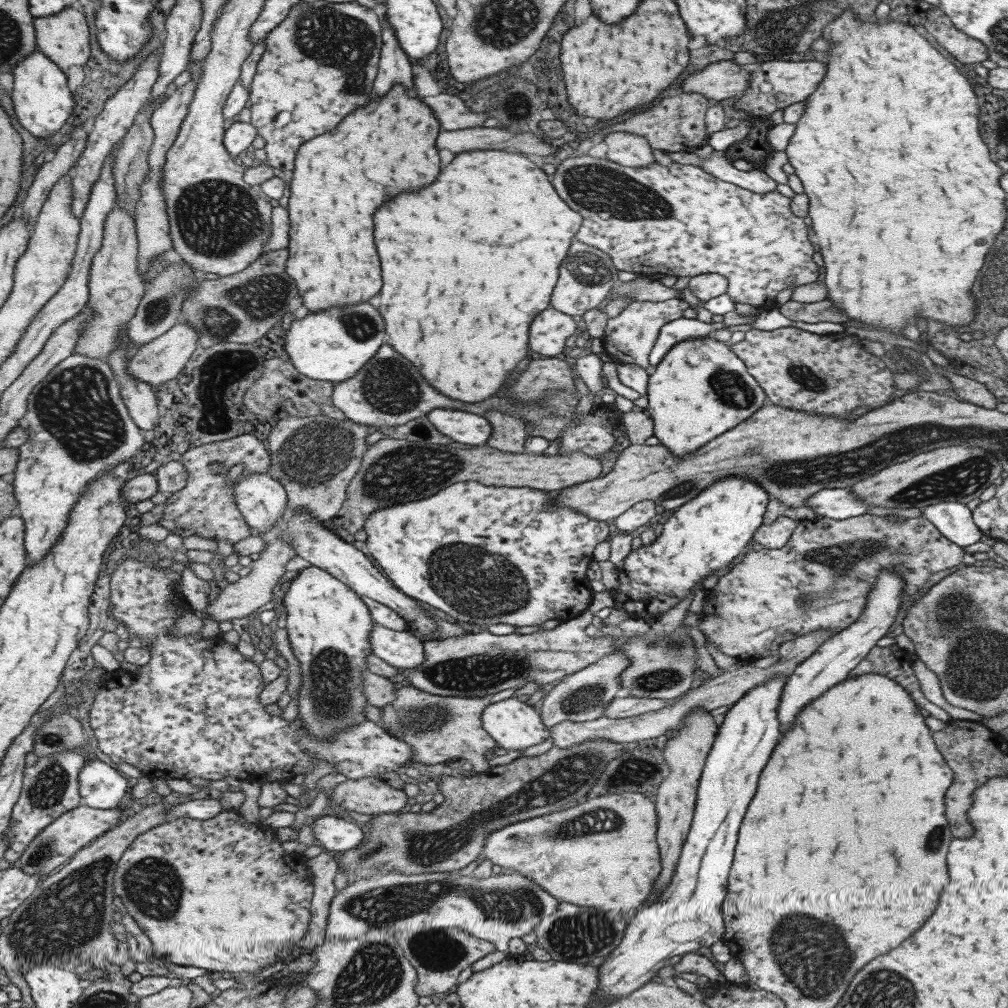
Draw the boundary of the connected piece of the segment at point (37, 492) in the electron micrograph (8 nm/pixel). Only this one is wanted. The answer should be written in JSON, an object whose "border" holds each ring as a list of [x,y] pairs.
{"border":[[[71,353],[61,360],[48,375],[40,380],[26,398],[25,414],[17,426],[25,428],[27,438],[18,446],[18,459],[10,476],[15,512],[24,522],[23,546],[26,565],[35,566],[45,560],[46,552],[62,535],[69,520],[71,507],[86,493],[86,486],[99,475],[106,473],[114,464],[131,459],[142,447],[143,436],[140,428],[128,415],[126,406],[119,394],[118,382],[105,361]]]}

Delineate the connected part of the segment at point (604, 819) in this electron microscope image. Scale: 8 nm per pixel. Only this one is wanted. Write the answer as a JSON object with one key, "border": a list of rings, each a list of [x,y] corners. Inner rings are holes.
{"border":[[[635,792],[593,797],[568,809],[498,828],[484,839],[482,851],[492,864],[497,864],[503,871],[519,871],[559,902],[571,902],[579,908],[591,907],[603,912],[637,908],[647,898],[657,872],[661,872],[653,802]]]}

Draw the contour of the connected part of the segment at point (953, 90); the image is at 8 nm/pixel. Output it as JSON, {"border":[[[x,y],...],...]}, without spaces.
{"border":[[[847,7],[823,27],[820,37],[833,42],[833,48],[829,50],[829,60],[825,62],[825,76],[817,84],[815,92],[807,96],[807,100],[803,102],[805,110],[797,120],[784,151],[808,198],[807,221],[810,235],[819,247],[819,254],[825,266],[823,284],[828,292],[826,299],[837,304],[837,310],[845,310],[843,314],[847,315],[848,319],[873,324],[887,332],[899,332],[901,326],[907,320],[913,320],[915,316],[929,316],[931,320],[939,320],[940,323],[955,328],[969,324],[975,314],[974,300],[969,296],[969,288],[979,268],[983,266],[989,246],[1001,232],[1007,213],[1003,205],[1003,198],[1007,194],[997,184],[1003,171],[985,148],[983,140],[979,138],[979,108],[969,80],[911,25],[901,23],[898,18],[860,21]]]}

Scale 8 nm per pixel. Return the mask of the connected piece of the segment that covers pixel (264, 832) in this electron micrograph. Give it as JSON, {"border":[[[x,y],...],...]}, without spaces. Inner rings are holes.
{"border":[[[222,809],[209,820],[163,822],[126,846],[113,871],[112,896],[119,898],[125,912],[147,936],[155,958],[177,966],[197,966],[207,972],[252,972],[263,964],[277,962],[275,952],[294,948],[308,927],[311,875],[301,853],[285,851],[272,827],[247,822],[231,809]],[[151,848],[153,858],[161,862],[149,864]]]}

